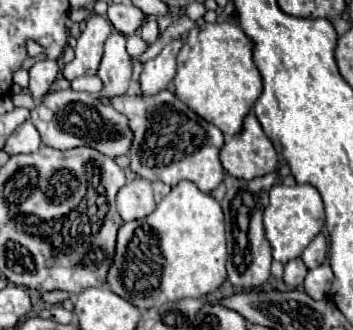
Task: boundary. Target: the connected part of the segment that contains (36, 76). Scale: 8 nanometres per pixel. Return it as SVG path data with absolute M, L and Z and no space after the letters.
M42 59L42 61L36 61L28 75L30 75L30 93L34 99L40 99L42 95L48 93L48 87L54 83L54 79L58 77L60 73L60 67L54 59Z

